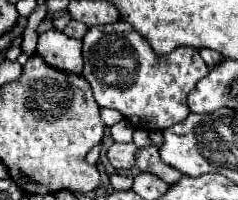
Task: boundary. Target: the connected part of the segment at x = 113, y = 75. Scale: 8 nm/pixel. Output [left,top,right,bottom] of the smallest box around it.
[84,21,208,131]

